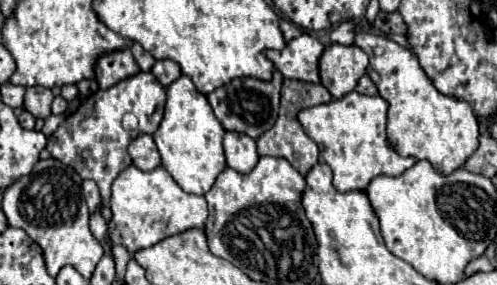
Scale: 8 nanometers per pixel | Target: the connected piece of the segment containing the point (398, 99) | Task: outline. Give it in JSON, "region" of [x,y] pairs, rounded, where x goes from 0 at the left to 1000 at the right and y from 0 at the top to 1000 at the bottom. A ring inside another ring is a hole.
{"region":[[[720,112],[712,154],[744,196],[740,267],[757,295],[761,330],[781,358],[785,512],[809,547],[861,561],[881,611],[905,611],[922,596],[962,519],[962,421],[950,393],[950,372],[881,323],[841,225],[837,189],[801,147],[761,119]]]}

